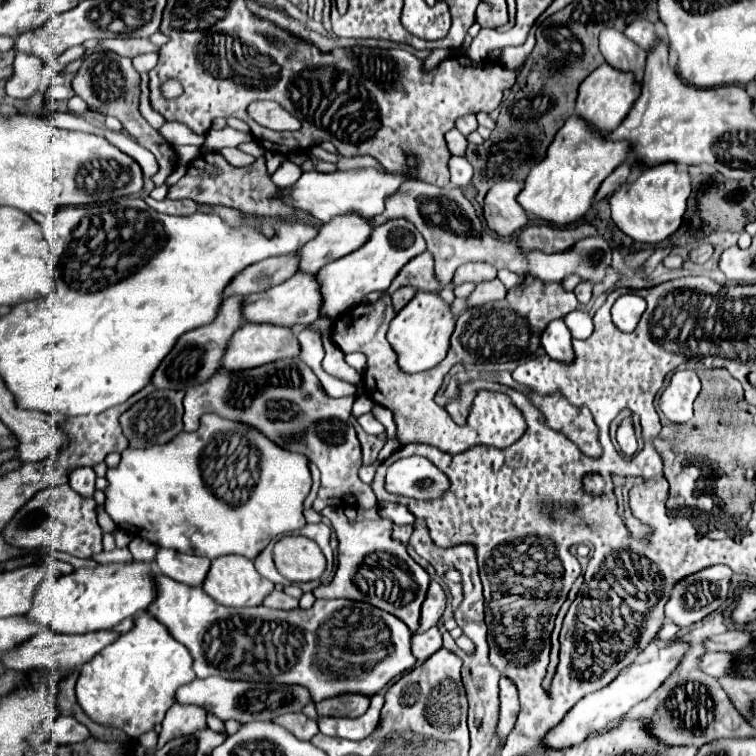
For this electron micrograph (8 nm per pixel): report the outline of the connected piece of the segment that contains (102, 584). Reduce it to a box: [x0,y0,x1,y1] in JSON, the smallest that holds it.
[24,563,154,633]

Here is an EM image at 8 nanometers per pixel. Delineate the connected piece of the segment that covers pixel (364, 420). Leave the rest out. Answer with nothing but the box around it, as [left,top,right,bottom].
[358,413,386,435]

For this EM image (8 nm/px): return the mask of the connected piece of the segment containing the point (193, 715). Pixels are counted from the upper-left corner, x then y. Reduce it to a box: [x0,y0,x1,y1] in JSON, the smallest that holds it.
[156,703,206,747]

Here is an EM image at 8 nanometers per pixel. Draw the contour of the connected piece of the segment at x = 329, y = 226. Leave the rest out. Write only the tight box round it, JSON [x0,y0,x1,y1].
[296,215,370,273]

